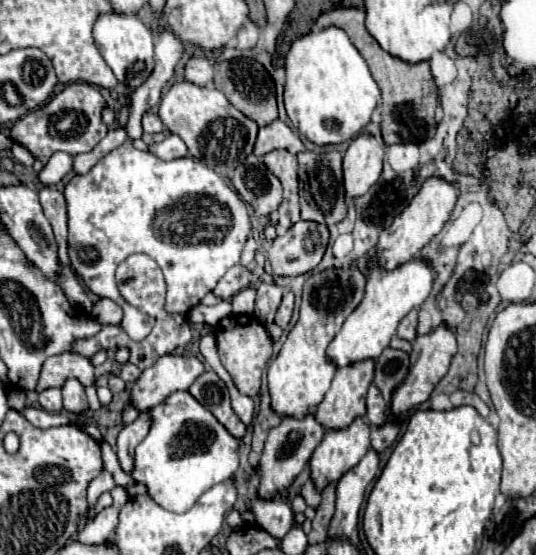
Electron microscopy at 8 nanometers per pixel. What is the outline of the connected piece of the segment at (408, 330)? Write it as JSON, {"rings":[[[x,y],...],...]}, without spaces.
{"rings":[[[417,310],[409,312],[409,314],[405,316],[405,320],[401,320],[401,324],[397,326],[397,336],[403,338],[403,340],[413,342],[415,336],[417,336],[417,334],[415,334],[415,326],[417,326]]]}

